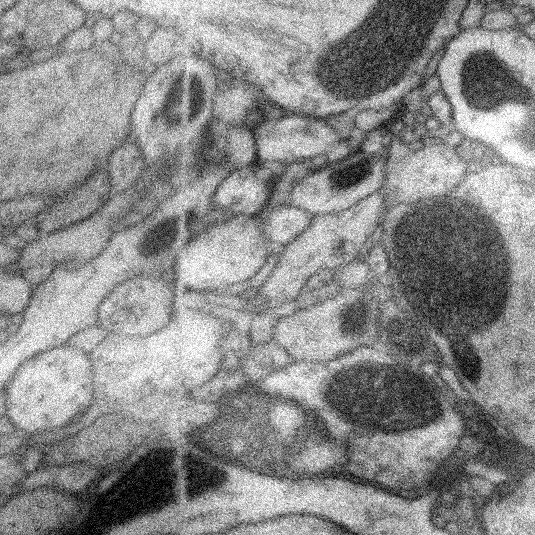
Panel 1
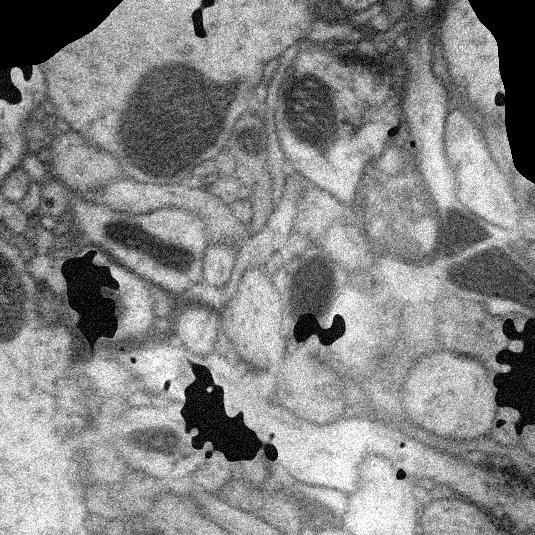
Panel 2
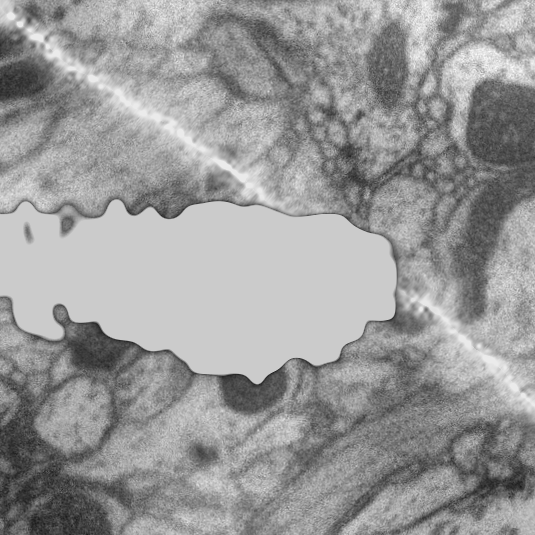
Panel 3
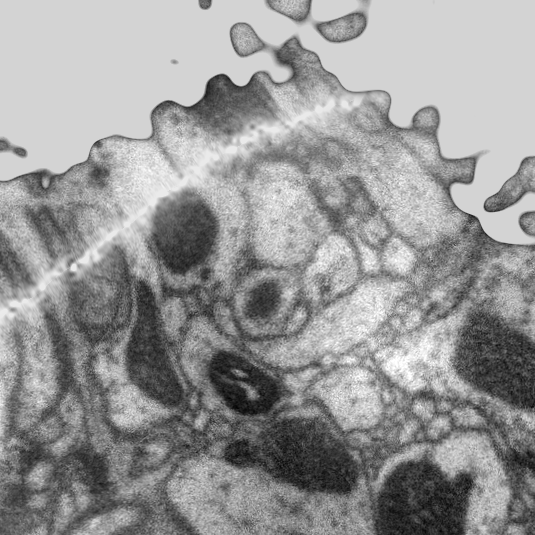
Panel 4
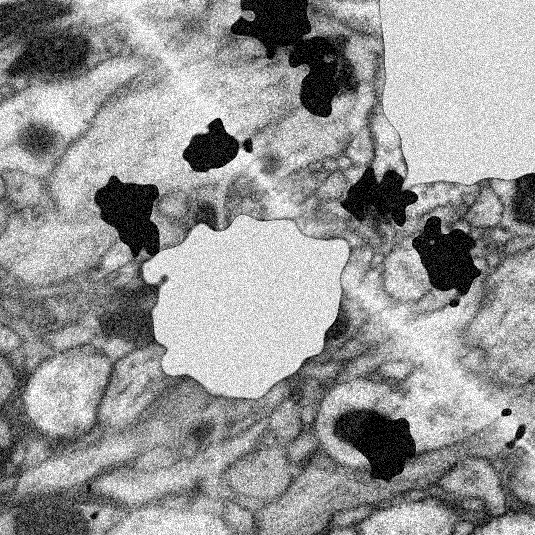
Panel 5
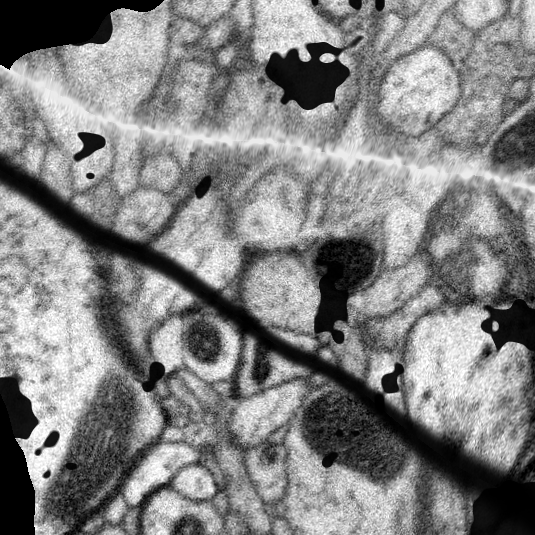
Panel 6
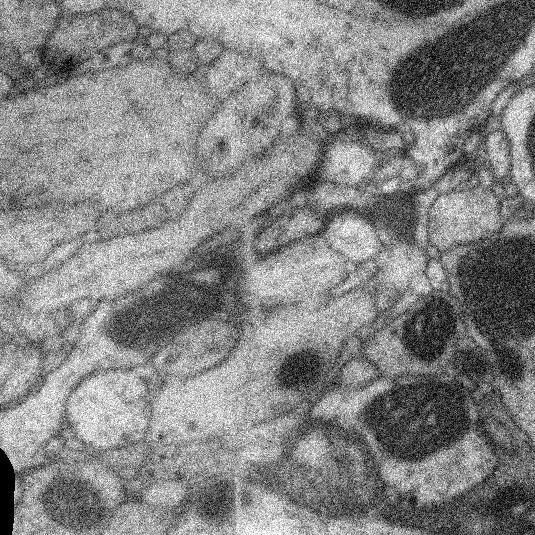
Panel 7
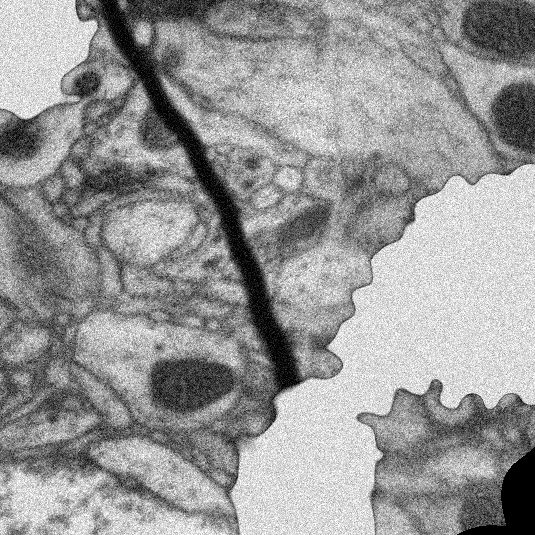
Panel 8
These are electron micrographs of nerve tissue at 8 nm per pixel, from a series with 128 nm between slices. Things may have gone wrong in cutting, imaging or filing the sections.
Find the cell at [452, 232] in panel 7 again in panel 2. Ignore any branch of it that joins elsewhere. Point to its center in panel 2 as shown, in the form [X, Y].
[82, 166]

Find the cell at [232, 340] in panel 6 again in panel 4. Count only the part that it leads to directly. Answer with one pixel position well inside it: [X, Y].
[400, 261]

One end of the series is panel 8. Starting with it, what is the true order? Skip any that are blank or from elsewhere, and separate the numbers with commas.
8, 5, 3, 4, 7, 1, 2, 6

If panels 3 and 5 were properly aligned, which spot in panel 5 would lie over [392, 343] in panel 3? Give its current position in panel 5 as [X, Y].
[390, 375]

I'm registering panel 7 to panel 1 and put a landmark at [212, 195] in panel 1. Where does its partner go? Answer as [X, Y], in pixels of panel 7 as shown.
[283, 223]

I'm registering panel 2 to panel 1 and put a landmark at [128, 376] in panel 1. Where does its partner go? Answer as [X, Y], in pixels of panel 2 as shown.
[392, 347]

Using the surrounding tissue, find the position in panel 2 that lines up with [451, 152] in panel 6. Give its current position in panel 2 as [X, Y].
[431, 312]

